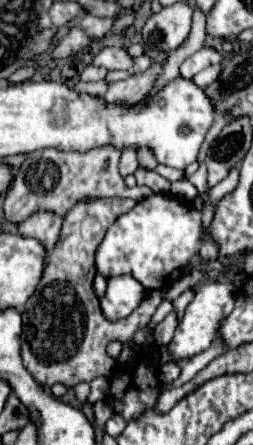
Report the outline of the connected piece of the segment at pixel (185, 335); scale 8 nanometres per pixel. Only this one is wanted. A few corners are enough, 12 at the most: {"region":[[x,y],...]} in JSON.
{"region":[[235,284],[197,286],[169,352],[179,360],[209,348],[217,320],[233,310]]}

